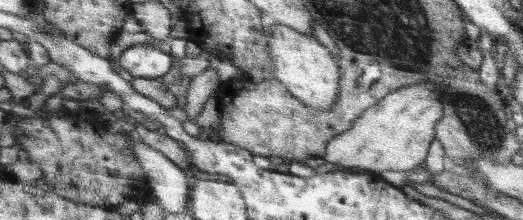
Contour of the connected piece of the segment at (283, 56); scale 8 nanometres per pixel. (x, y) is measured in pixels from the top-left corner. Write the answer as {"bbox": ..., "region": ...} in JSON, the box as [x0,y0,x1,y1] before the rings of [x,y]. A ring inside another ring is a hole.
{"bbox":[244,24,340,112],"region":[[[274,24],[270,29],[272,42],[269,44],[269,53],[274,60],[274,71],[268,73],[266,69],[254,67],[244,75],[254,83],[260,83],[266,79],[276,78],[287,87],[296,99],[302,100],[308,107],[317,111],[330,112],[338,95],[340,94],[340,74],[338,65],[334,63],[332,55],[326,47],[322,47],[315,37],[296,31],[295,28]]]}

